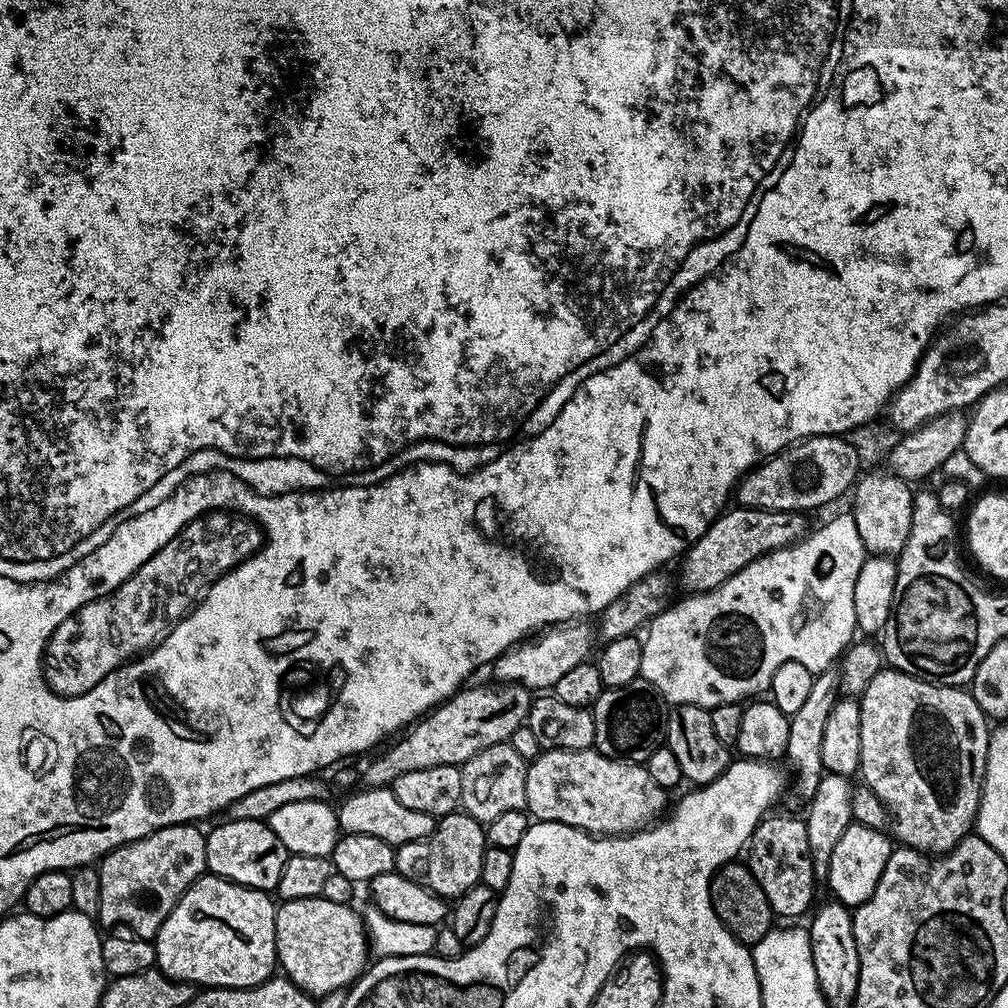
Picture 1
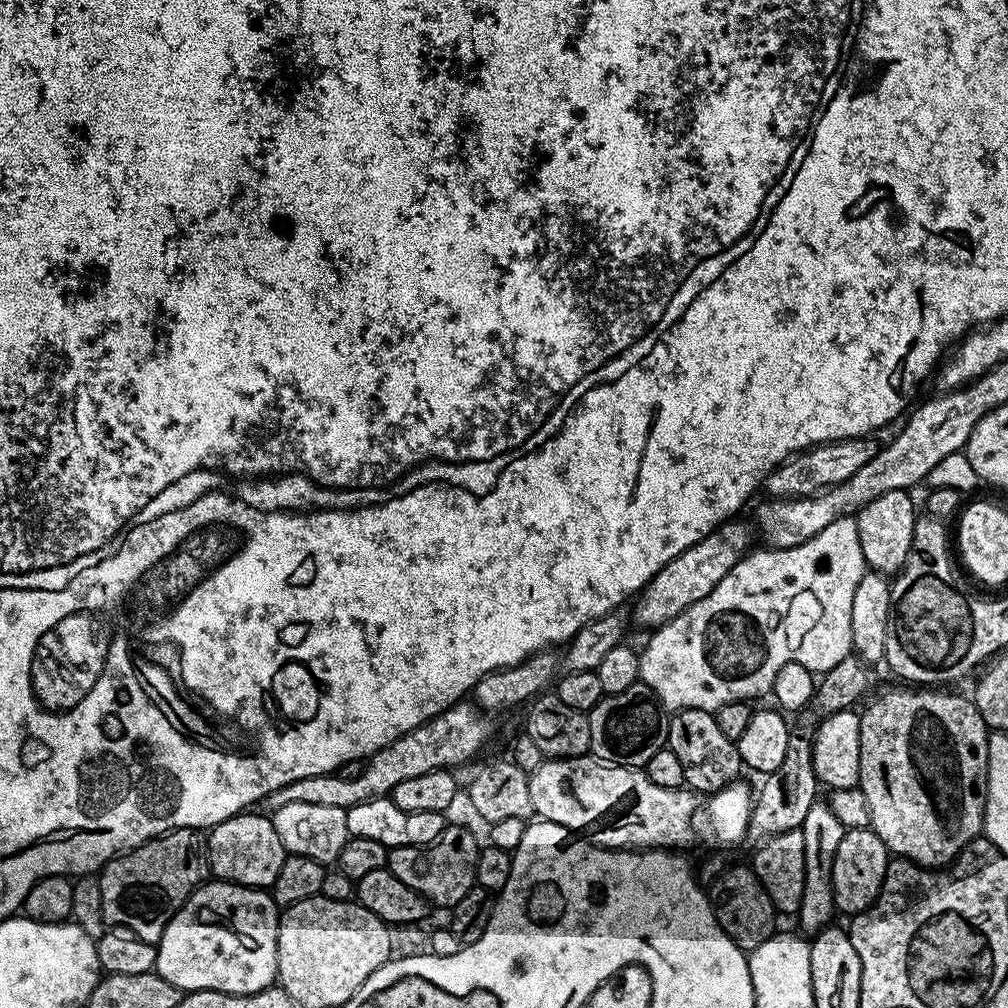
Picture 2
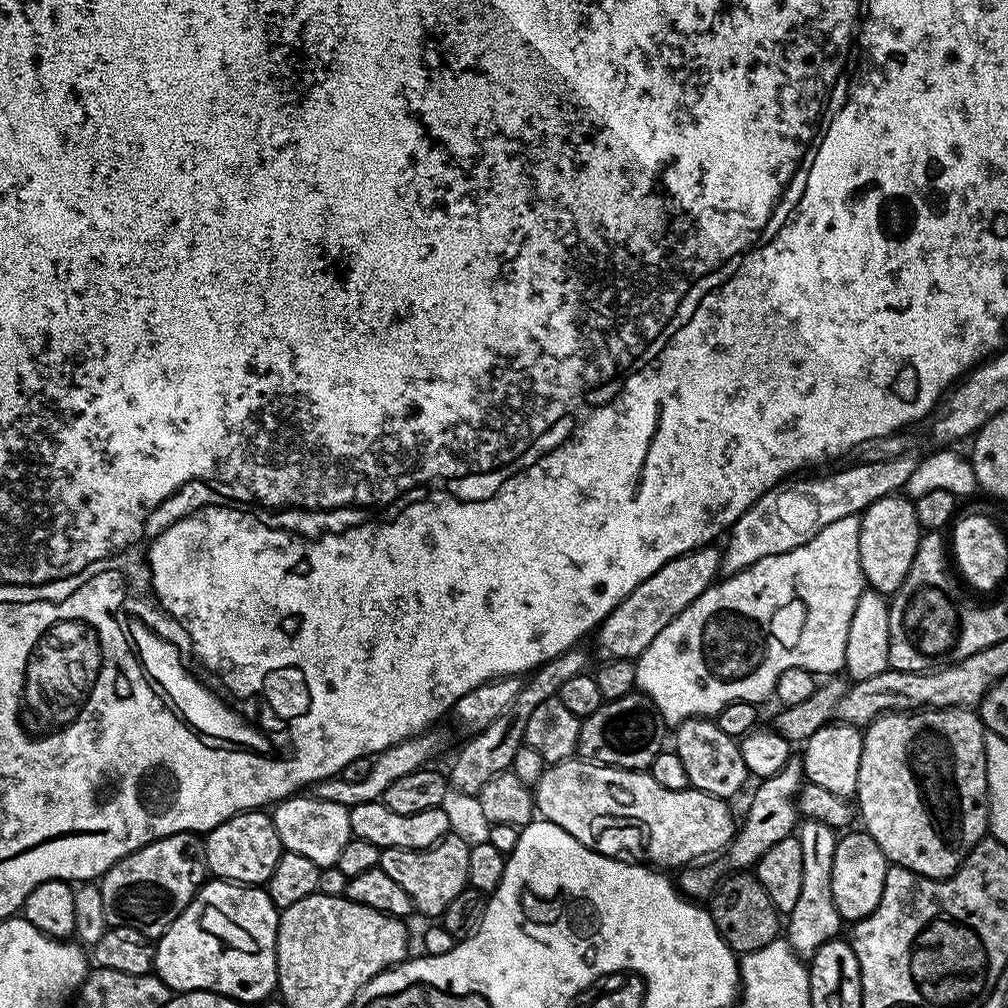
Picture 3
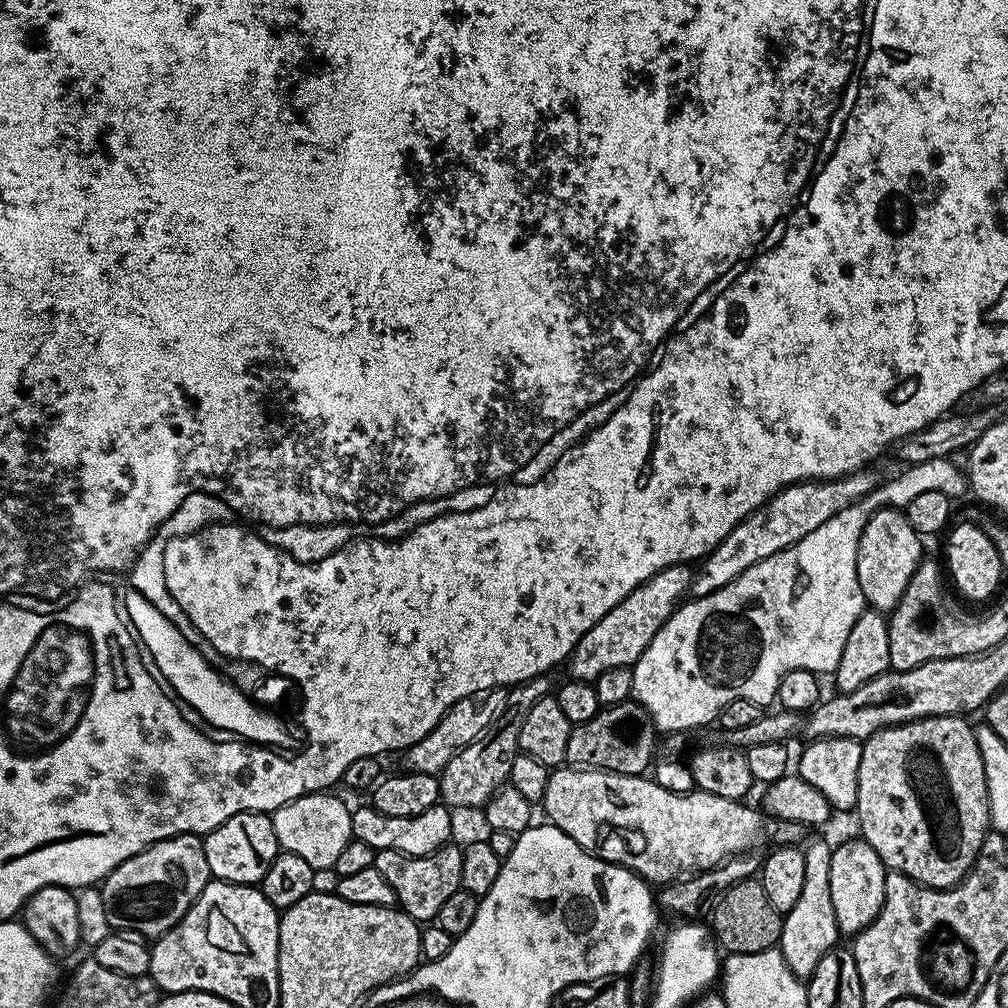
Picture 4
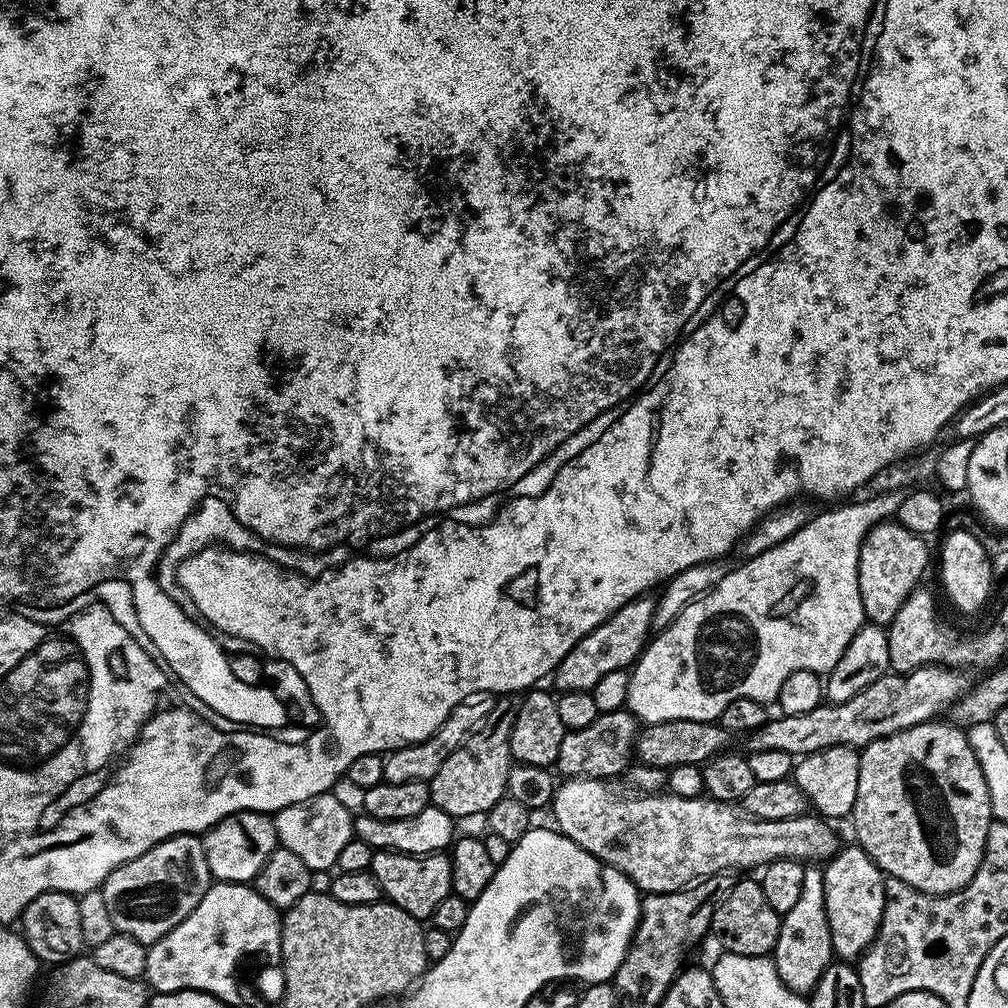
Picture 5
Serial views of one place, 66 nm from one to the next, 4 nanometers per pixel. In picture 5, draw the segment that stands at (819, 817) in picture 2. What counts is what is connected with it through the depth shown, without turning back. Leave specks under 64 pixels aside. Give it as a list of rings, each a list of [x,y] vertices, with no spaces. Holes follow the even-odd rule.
[[[820,866],[805,867],[802,878],[802,894],[798,903],[780,917],[780,933],[774,953],[778,978],[791,992],[810,994],[833,963],[830,922],[826,918],[826,898],[824,897],[824,870]]]

